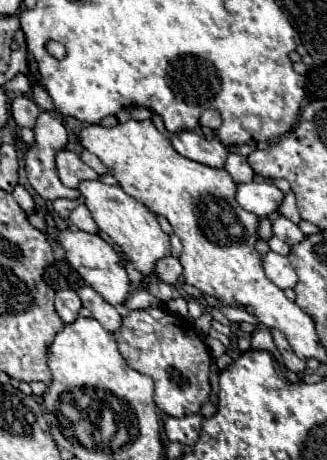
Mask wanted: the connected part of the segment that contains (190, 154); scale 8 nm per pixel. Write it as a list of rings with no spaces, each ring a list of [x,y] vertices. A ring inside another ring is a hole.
[[[184,130],[184,132],[176,132],[172,134],[172,146],[178,154],[196,160],[200,164],[212,166],[212,168],[222,168],[226,162],[226,146],[222,142],[214,140],[206,140],[202,134],[196,134],[192,130]]]

